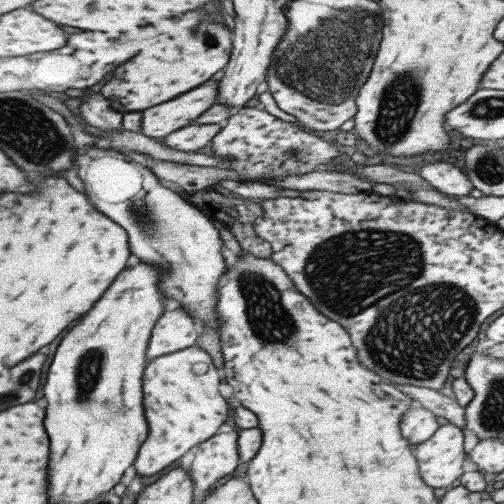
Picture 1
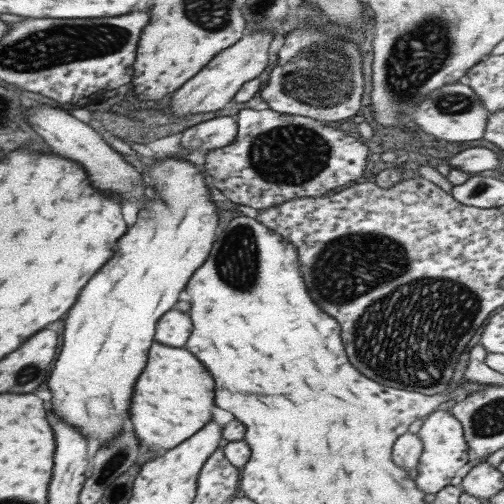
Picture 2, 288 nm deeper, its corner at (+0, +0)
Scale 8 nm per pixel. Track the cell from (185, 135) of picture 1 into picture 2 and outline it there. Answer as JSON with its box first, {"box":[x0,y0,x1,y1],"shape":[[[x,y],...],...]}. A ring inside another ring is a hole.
{"box":[181,116,237,152],"shape":[[[219,116],[211,118],[207,122],[195,124],[181,132],[181,146],[187,152],[199,150],[199,152],[209,152],[213,148],[223,148],[235,140],[237,126],[235,126],[235,116]]]}

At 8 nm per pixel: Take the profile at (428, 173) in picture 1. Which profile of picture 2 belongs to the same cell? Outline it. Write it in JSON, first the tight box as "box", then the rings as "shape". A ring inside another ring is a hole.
{"box":[447,148,499,176],"shape":[[[467,148],[453,158],[447,158],[447,168],[471,176],[479,176],[485,170],[495,170],[499,166],[495,154],[487,148]]]}

